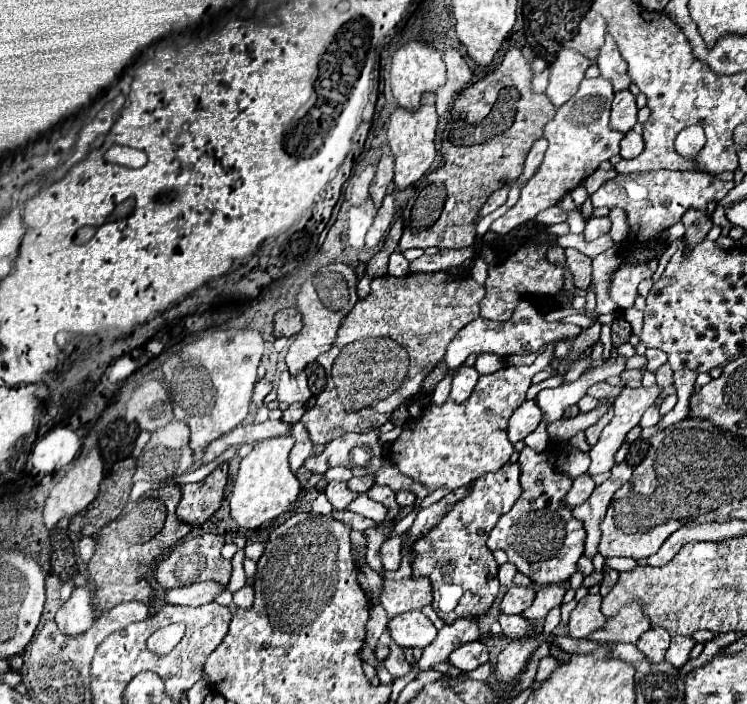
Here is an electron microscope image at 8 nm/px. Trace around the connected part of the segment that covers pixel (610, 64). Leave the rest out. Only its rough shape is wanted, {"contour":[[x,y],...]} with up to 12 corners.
{"contour":[[609,35],[599,51],[601,77],[629,89],[627,63]]}

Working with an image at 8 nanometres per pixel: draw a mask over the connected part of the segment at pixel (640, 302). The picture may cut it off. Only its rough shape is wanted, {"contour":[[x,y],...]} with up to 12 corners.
{"contour":[[639,295],[635,305],[625,311],[633,335],[641,335],[645,299]]}

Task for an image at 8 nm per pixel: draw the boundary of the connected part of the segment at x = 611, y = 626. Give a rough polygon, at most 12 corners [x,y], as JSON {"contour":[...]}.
{"contour":[[639,603],[623,607],[605,627],[597,641],[637,643],[650,629]]}

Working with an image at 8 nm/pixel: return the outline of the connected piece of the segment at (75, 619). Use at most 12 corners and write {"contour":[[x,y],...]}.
{"contour":[[91,581],[75,587],[57,611],[63,635],[83,635],[93,625]]}

